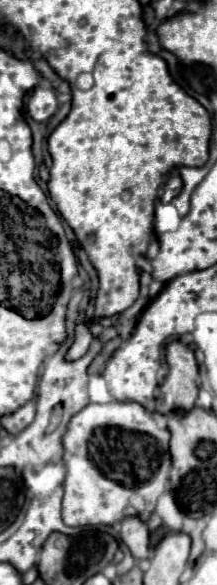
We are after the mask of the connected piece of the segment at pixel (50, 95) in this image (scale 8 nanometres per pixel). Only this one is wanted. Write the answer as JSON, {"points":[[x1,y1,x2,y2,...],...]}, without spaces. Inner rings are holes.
{"points":[[35,87,29,97,29,103,27,103,27,113,35,121,47,121,57,111,57,107,59,107,59,103,57,103,53,89]]}

